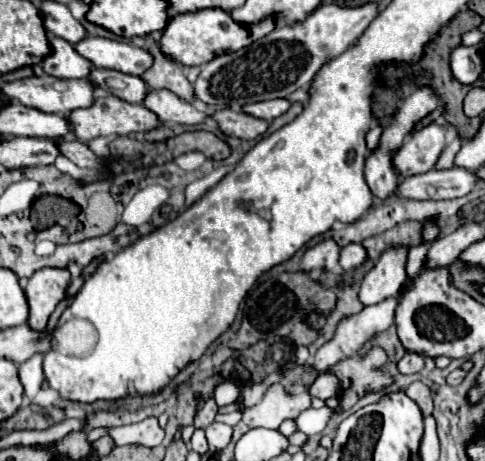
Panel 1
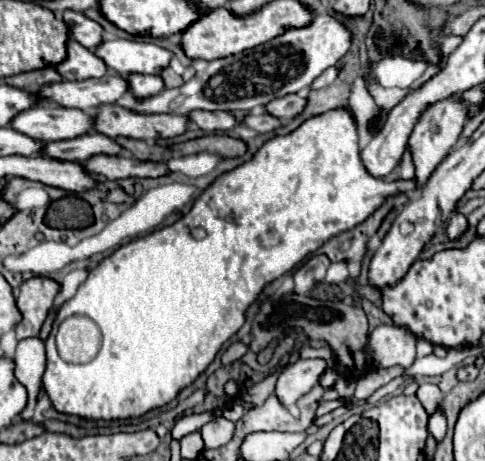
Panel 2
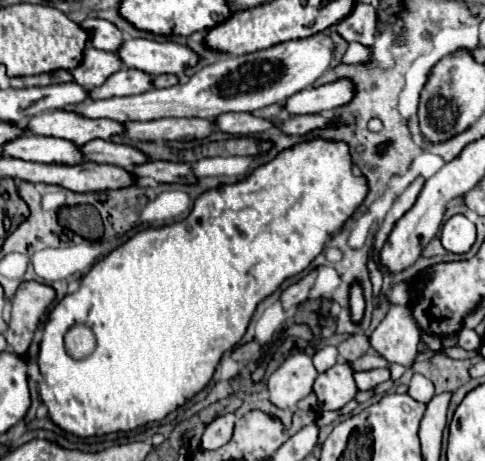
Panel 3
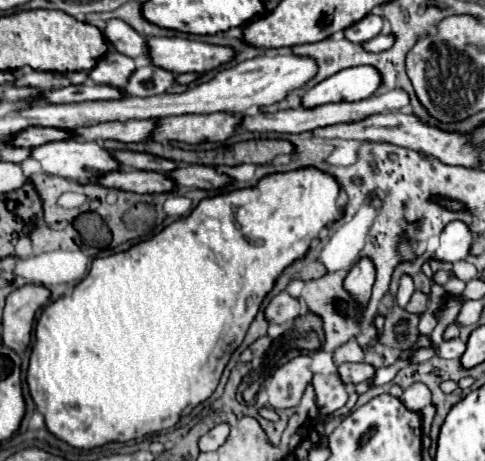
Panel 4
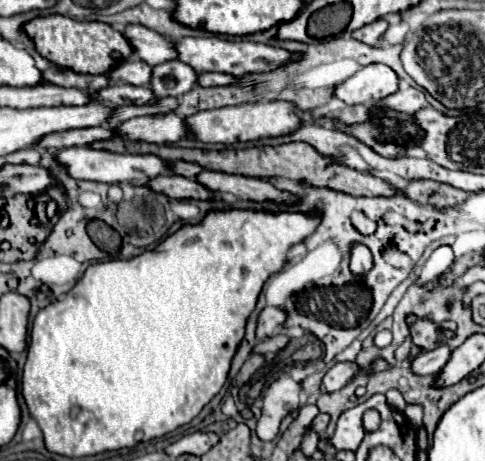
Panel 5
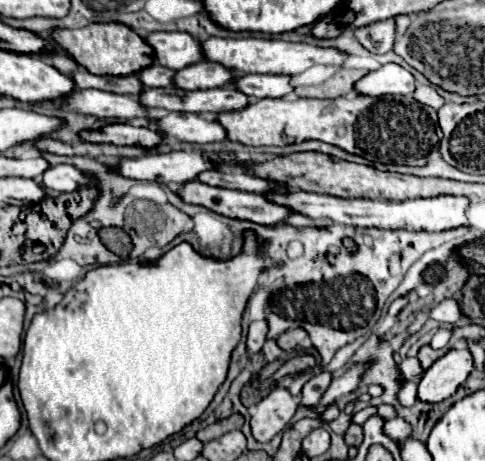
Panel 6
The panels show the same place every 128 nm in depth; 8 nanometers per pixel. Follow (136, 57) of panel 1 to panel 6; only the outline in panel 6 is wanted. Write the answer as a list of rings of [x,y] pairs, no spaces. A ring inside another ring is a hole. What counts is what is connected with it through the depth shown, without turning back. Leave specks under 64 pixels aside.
[[[206,38],[200,42],[204,48],[204,58],[208,62],[222,64],[224,68],[236,70],[240,74],[300,74],[314,64],[340,64],[346,54],[336,48],[316,48],[302,42],[282,42],[282,40],[264,40],[264,38]]]

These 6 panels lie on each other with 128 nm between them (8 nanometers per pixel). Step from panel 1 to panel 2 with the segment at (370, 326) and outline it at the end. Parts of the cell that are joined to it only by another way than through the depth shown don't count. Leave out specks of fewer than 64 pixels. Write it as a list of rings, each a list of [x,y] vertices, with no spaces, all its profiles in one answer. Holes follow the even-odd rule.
[[[312,358],[312,360],[296,360],[288,368],[282,370],[276,382],[276,396],[284,406],[296,404],[296,400],[312,390],[314,384],[318,384],[318,378],[328,368],[328,362],[324,358]]]

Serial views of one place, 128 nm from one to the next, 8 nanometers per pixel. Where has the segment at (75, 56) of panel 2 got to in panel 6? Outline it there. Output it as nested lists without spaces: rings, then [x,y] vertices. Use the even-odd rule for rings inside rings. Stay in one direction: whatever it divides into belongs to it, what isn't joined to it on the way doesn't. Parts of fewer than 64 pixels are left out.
[[[150,64],[148,68],[142,68],[140,72],[136,72],[138,80],[146,86],[146,88],[164,88],[172,84],[172,74],[174,70],[164,68],[160,64]]]

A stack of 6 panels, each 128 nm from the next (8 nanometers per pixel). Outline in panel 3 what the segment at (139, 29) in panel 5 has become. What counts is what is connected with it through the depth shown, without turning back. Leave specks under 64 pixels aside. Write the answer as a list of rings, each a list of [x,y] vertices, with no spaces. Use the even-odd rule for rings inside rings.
[[[86,18],[80,22],[80,28],[84,28],[84,32],[88,32],[88,44],[92,44],[98,50],[116,52],[116,48],[122,44],[120,30],[108,20]]]

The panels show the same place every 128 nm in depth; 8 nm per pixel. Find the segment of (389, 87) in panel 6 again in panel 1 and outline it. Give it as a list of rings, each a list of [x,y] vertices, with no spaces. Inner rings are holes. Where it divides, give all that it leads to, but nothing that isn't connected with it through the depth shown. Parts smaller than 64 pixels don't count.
[[[266,100],[266,102],[260,102],[260,104],[246,104],[242,108],[242,112],[250,114],[250,116],[256,116],[260,120],[266,120],[266,122],[272,122],[274,118],[278,118],[280,114],[284,114],[286,110],[290,108],[290,102],[288,100]]]

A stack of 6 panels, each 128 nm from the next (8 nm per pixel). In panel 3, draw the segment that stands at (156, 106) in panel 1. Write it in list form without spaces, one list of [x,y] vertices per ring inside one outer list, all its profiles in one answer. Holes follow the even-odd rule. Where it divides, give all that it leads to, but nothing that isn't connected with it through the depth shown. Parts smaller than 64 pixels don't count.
[[[228,112],[224,116],[216,116],[212,122],[216,128],[220,128],[222,132],[228,132],[232,136],[250,136],[250,134],[258,134],[262,130],[272,128],[270,120],[256,118],[254,114],[238,114],[238,112]]]

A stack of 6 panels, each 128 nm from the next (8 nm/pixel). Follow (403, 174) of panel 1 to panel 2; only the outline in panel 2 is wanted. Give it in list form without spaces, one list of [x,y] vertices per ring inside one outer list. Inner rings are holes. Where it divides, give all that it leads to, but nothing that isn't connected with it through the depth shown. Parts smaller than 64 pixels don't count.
[[[458,94],[426,108],[426,112],[422,114],[420,122],[416,124],[416,128],[408,140],[408,148],[412,152],[412,164],[416,168],[416,178],[418,178],[420,186],[424,186],[424,180],[428,180],[428,176],[436,170],[436,166],[442,162],[442,158],[448,154],[448,150],[456,144],[466,120],[468,120],[468,104],[460,102]]]

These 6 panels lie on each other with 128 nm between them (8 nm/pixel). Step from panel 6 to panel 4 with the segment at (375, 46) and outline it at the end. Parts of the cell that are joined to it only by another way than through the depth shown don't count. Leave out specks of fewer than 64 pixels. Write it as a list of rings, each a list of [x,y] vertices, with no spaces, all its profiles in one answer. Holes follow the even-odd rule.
[[[368,14],[368,16],[364,16],[364,20],[360,20],[360,24],[352,24],[352,28],[346,28],[344,36],[346,36],[346,40],[360,44],[360,42],[366,42],[366,40],[378,36],[380,30],[382,30],[382,18],[376,14]]]

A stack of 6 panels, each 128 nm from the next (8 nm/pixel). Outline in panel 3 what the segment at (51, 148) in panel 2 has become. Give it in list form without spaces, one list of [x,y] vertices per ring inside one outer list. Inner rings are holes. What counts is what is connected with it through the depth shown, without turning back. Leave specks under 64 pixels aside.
[[[90,140],[88,144],[80,146],[80,150],[84,160],[92,160],[98,164],[114,164],[124,170],[148,162],[148,158],[140,150],[126,144],[114,144],[110,140]]]

